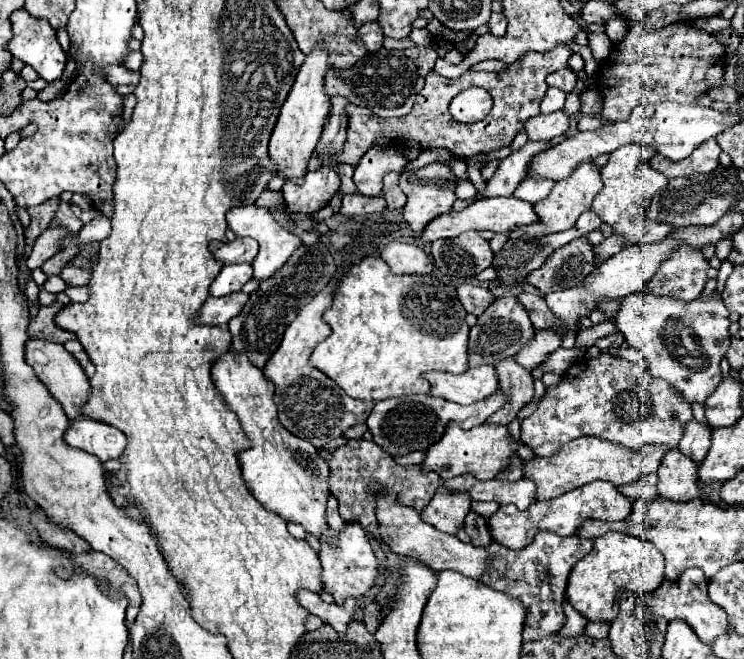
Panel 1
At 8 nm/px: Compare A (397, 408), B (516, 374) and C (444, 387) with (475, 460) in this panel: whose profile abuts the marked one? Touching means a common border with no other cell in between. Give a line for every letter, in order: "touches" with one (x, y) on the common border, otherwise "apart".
A: touches (458, 426)
B: touches (496, 424)
C: apart

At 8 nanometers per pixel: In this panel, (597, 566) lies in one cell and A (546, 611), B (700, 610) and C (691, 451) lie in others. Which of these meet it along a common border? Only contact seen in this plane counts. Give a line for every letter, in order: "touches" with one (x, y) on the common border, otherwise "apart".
A: touches (573, 566)
B: touches (655, 588)
C: apart

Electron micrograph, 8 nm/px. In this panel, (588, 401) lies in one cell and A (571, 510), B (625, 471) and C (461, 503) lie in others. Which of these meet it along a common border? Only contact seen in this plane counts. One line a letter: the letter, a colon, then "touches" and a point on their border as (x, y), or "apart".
A: apart
B: touches (604, 440)
C: apart

